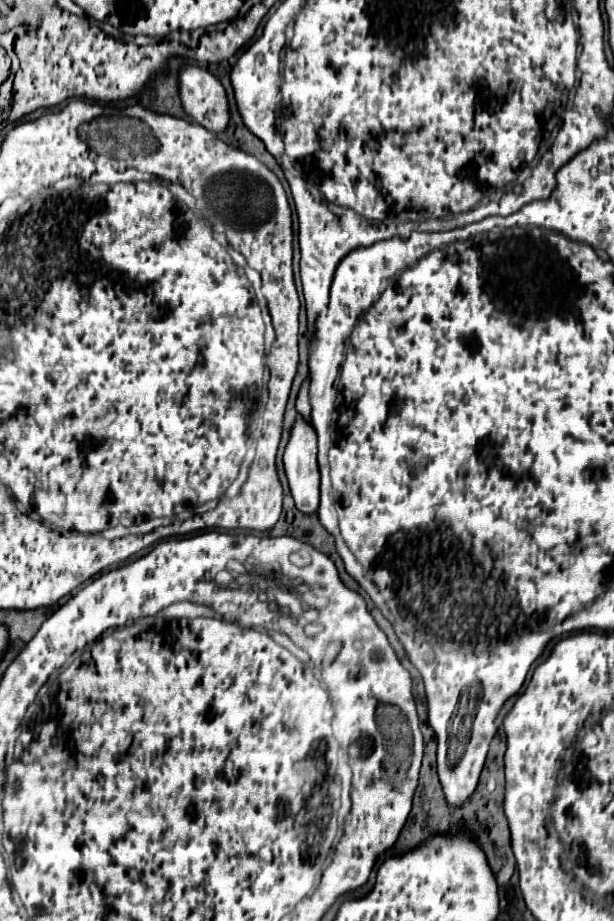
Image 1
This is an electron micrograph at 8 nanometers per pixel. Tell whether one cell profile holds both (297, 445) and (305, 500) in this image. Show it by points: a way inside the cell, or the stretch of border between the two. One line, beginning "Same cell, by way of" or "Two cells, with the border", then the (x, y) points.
Same cell, by way of (302, 461)

